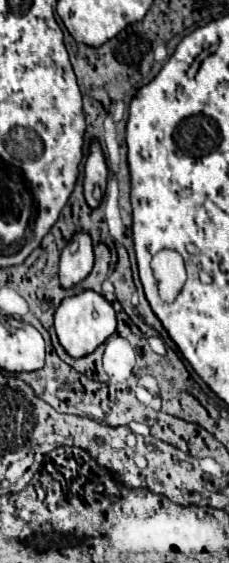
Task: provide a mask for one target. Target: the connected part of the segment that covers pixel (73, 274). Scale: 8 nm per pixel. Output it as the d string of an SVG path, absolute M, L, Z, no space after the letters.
M77 233L61 253L59 283L63 289L71 289L81 283L93 269L93 245L87 233Z

